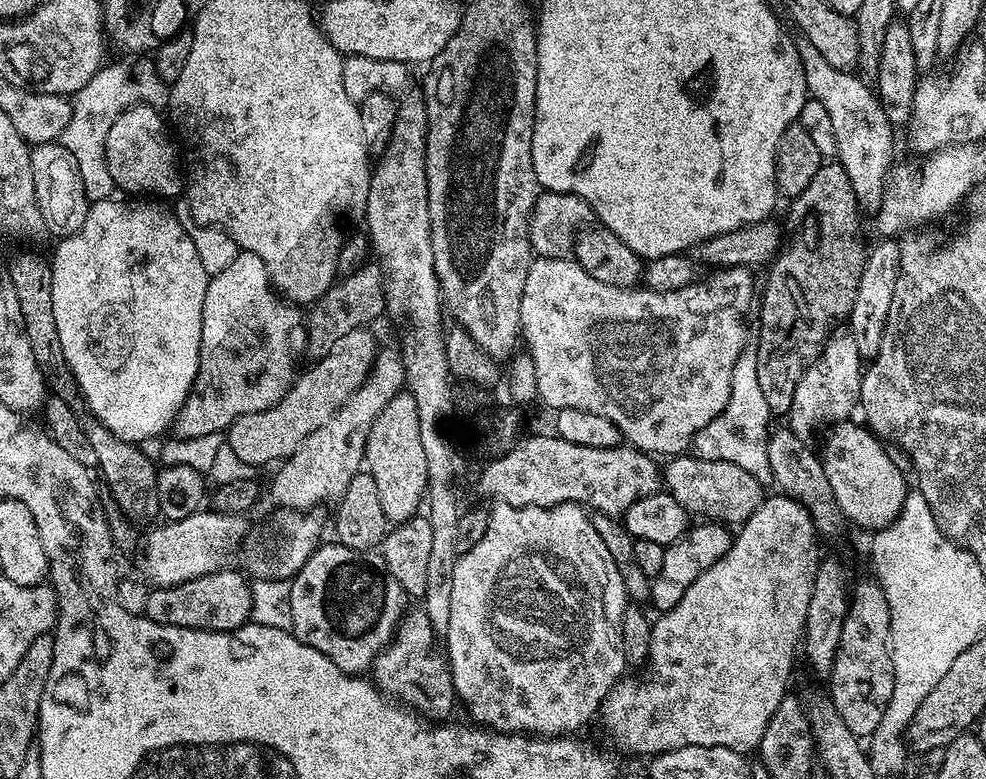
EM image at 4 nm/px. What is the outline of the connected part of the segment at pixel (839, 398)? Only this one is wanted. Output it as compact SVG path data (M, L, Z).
M840 331L828 337L828 343L820 351L820 356L806 370L806 374L802 374L794 390L794 402L788 411L786 424L794 434L798 434L798 438L806 441L811 441L812 435L820 427L823 429L849 419L860 403L862 357L858 346L854 346L852 333Z

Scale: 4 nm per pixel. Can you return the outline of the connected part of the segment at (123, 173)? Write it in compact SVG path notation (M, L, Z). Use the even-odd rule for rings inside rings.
M135 104L127 108L110 126L110 134L106 134L106 166L110 170L110 178L121 193L135 194L140 198L164 198L160 196L176 196L182 192L182 164L178 159L178 148L168 137L169 125L160 117L161 113L148 104Z

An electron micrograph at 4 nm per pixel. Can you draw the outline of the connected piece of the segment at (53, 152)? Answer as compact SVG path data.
M59 142L37 144L30 151L30 170L34 170L34 194L38 198L38 210L42 214L44 228L52 231L56 238L73 236L82 222L86 222L90 207L88 195L82 186L82 174L78 174L78 162L74 162L74 154L70 154L70 150L66 150L66 146Z

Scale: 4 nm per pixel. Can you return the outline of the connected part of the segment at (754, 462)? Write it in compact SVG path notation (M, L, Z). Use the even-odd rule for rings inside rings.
M742 358L734 362L734 374L730 378L730 402L726 402L722 414L718 414L714 422L706 422L706 426L696 432L692 438L692 448L695 455L704 460L734 462L742 466L742 470L759 473L770 435L768 420L770 421L770 413L766 398L762 395L762 386L758 386L758 366L755 359Z

